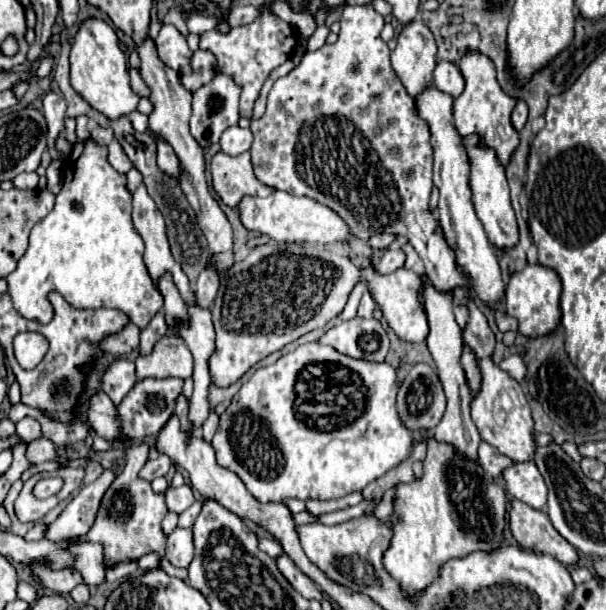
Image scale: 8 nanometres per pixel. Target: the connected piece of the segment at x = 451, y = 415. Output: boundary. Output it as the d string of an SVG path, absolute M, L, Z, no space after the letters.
M427 274L421 276L421 282L423 282L423 286L421 286L419 302L421 302L427 322L429 322L427 346L433 354L433 360L437 362L439 380L441 380L445 396L447 396L447 412L445 412L441 424L433 430L433 436L437 442L451 444L461 456L467 456L467 460L477 462L477 448L481 444L481 436L479 436L475 422L471 420L471 406L469 406L471 392L467 388L467 378L463 376L463 366L459 364L459 356L463 354L463 338L461 338L459 326L455 324L455 314L451 312L451 296L443 296L443 292L435 292L435 288L431 288L431 284L427 284Z

